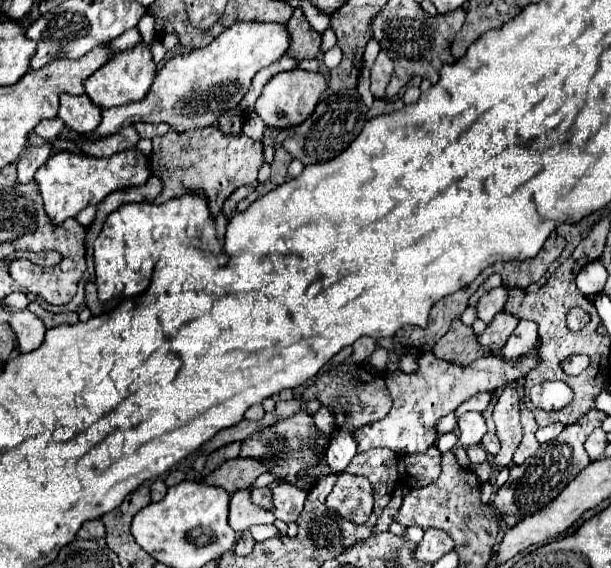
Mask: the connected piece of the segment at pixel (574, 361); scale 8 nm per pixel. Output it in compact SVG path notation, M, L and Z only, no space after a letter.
M572 356L562 361L562 369L566 375L580 375L589 364L588 356Z

